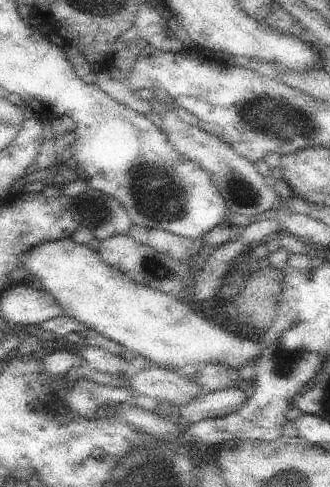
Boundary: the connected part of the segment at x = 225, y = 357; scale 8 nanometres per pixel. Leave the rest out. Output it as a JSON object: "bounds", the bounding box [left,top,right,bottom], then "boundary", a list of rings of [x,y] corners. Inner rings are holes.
{"bounds":[19,237,261,370],"boundary":[[[71,237],[40,242],[27,251],[20,264],[22,266],[19,267],[25,268],[31,276],[40,280],[35,285],[43,287],[58,303],[63,313],[87,328],[100,332],[109,340],[118,342],[125,349],[145,357],[151,364],[177,370],[187,364],[202,366],[207,363],[219,363],[240,369],[243,364],[251,360],[256,361],[259,356],[261,346],[257,342],[251,344],[251,340],[243,340],[223,328],[223,325],[203,317],[196,306],[181,300],[174,293],[164,293],[135,282],[128,274],[109,266],[90,246],[79,244]]]}

